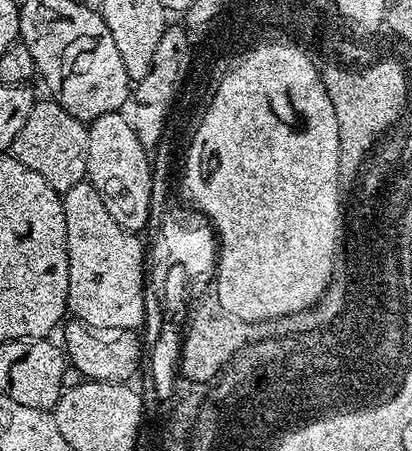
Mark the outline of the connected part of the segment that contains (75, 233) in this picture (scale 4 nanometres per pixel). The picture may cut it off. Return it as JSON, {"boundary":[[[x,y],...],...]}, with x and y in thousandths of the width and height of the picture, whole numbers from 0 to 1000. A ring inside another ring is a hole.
{"boundary":[[[199,404],[180,410],[180,419],[153,426],[155,488],[160,490],[160,570],[165,572],[165,690],[177,710],[238,729],[306,729],[330,734],[352,723],[354,685],[350,685],[350,548],[340,541],[342,523],[318,512],[296,508],[267,472],[257,472],[257,455],[248,455],[248,437],[238,437],[238,424],[218,404]]]}

